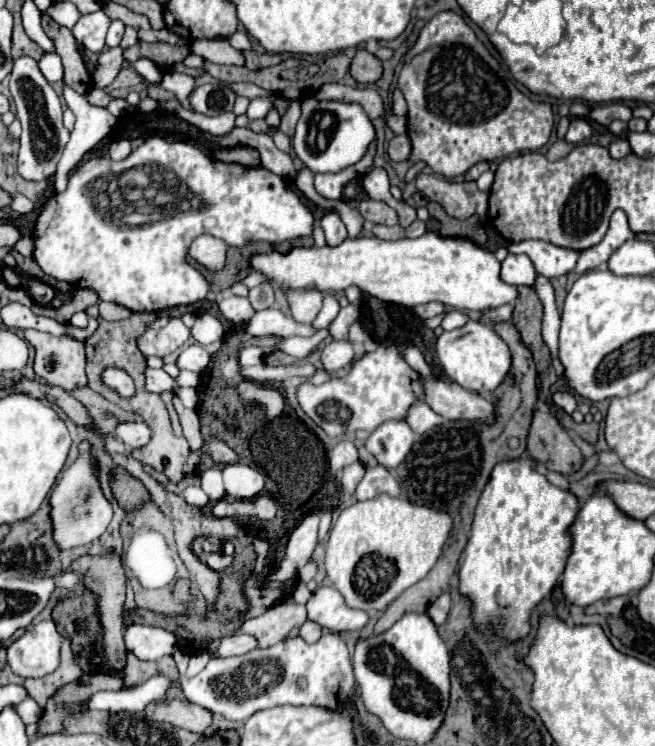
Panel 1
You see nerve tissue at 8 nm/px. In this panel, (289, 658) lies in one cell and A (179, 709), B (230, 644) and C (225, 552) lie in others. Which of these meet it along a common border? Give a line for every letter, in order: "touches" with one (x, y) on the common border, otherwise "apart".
A: touches (182, 692)
B: touches (235, 655)
C: apart

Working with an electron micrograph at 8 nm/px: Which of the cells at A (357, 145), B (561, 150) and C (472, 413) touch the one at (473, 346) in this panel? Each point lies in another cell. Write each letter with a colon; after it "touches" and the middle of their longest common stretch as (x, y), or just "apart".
A: apart
B: apart
C: touches (469, 390)

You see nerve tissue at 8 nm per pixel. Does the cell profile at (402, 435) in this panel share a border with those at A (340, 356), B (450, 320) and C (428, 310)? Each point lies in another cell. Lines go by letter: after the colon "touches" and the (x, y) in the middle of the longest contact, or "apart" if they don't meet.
A: apart
B: apart
C: apart

